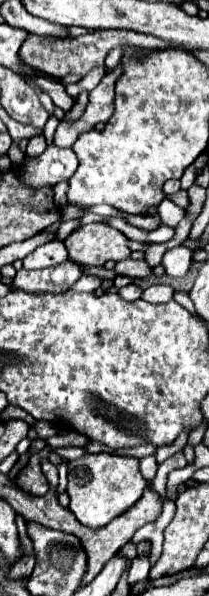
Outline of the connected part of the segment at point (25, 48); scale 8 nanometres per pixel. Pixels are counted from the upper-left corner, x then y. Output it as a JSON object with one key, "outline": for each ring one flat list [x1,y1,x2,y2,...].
{"outline":[[92,31,92,33,84,33,80,37,64,37,64,39,52,39,52,37,42,37,42,35,28,35,28,39,22,43,20,47,20,57,40,69,46,71,50,75,56,75,58,79,66,77,66,75,80,75,84,77,90,69,104,65,106,55,110,53,110,49,120,47,120,45,138,45,138,47,150,47,150,49,160,49,160,47,180,47,174,43,168,43,164,39,156,39,152,35,144,35,144,33,132,33,132,31]]}

